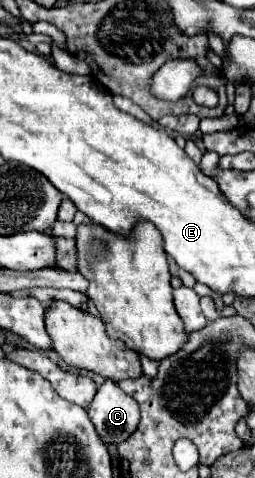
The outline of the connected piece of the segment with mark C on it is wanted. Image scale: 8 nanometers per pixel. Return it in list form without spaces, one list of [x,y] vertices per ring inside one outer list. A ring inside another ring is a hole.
[[[104,380],[104,384],[98,388],[88,408],[88,416],[104,444],[124,442],[140,422],[136,400],[124,394],[120,386],[110,380]]]

